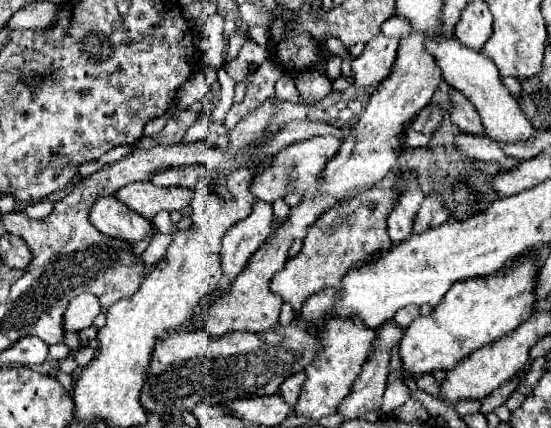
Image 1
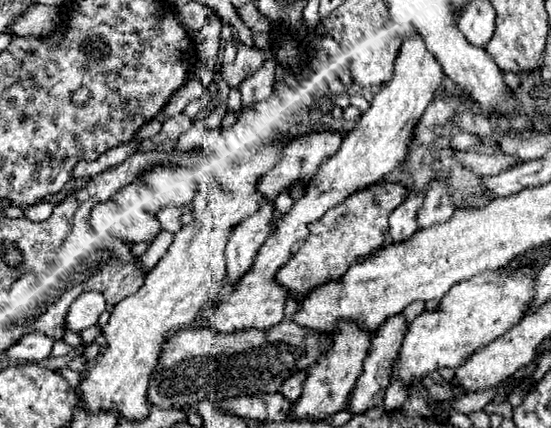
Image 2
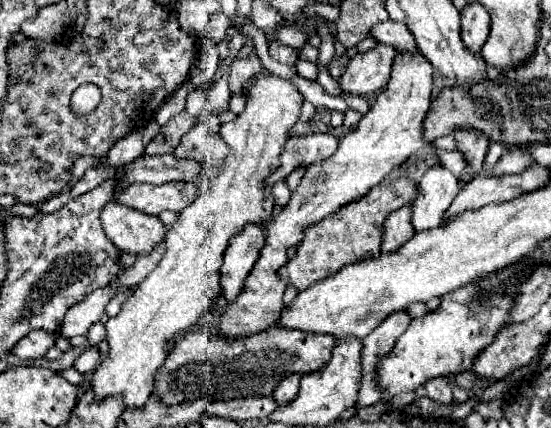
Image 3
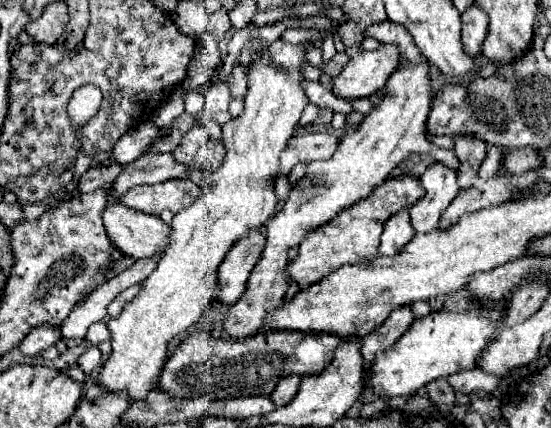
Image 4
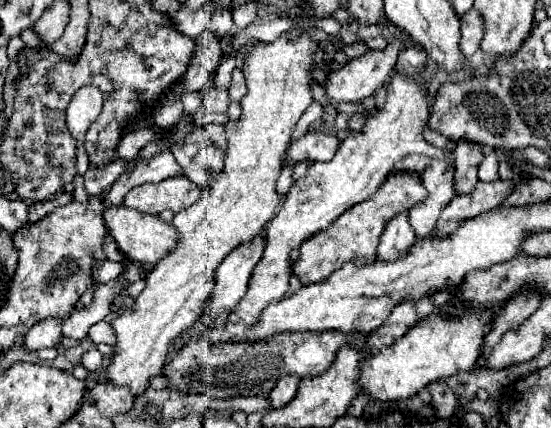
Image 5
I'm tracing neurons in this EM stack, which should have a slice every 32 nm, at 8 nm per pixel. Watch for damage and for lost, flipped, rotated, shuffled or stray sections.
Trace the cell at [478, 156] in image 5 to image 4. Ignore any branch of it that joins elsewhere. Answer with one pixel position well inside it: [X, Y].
[472, 152]

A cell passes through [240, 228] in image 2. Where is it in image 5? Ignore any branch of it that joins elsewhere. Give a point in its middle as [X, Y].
[232, 276]

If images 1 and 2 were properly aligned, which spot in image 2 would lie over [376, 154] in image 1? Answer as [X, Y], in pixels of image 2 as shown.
[380, 151]

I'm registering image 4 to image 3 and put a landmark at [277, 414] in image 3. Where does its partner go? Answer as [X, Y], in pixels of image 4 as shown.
[277, 414]

